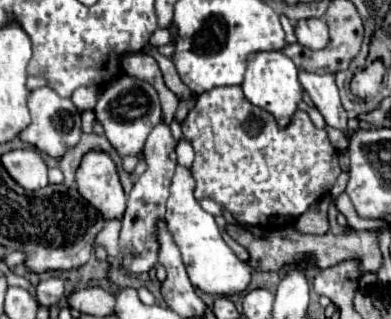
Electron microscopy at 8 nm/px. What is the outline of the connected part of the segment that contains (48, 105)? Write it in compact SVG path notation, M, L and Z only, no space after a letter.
M40 87L40 89L30 93L28 109L32 115L32 123L20 133L20 139L24 143L36 147L38 151L42 151L54 159L60 159L68 151L68 147L74 147L80 141L80 135L82 135L80 115L78 115L78 111L70 99L60 97L50 87Z

